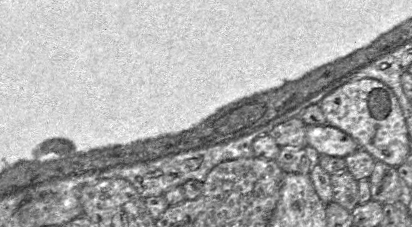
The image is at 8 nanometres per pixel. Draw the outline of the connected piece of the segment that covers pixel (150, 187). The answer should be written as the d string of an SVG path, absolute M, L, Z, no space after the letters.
M335 87L327 88L326 91L324 90L317 96L304 102L303 104L295 108L293 111L274 119L265 127L259 129L258 131L246 137L229 142L227 144L217 145L214 147L196 151L189 151L165 157L156 161L135 165L132 167L116 168L118 169L118 173L116 173L116 178L123 179L130 183L130 185L136 190L138 195L143 199L162 196L170 189L175 187L182 187L184 184L191 180L204 182L210 171L218 164L224 161L235 160L238 158L254 157L252 144L256 139L259 139L264 136L269 136L271 131L278 125L281 125L293 118L300 118L303 111L305 111L308 107L313 105L320 106L322 100L330 94L332 94L334 91L336 91Z

